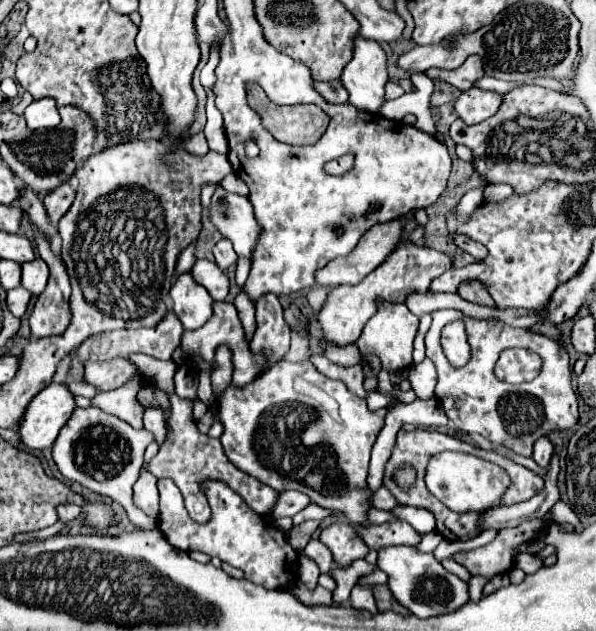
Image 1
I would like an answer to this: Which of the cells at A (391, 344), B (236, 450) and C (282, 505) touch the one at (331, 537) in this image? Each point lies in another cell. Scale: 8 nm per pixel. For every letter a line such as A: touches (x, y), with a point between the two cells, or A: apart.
A: apart
B: touches (349, 522)
C: apart

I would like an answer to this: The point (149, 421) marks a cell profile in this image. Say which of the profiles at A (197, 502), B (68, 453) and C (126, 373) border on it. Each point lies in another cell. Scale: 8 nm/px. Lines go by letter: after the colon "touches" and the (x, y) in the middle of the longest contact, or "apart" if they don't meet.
A: touches (166, 433)
B: touches (150, 432)
C: apart

